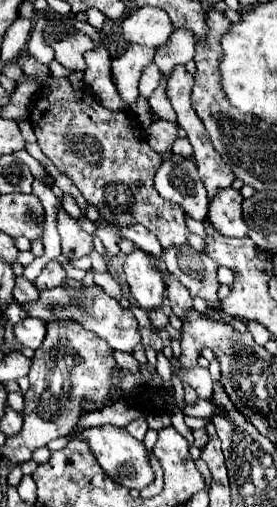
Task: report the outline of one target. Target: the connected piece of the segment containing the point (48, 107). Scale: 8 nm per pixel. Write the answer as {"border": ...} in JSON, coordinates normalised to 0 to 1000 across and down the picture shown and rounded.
{"border":[[[94,101],[65,112],[65,128],[94,152],[166,160],[130,207],[108,215],[108,243],[123,247],[123,262],[137,270],[144,294],[217,333],[217,341],[231,341],[260,353],[260,361],[289,373],[303,393],[354,412],[361,428],[383,440],[397,440],[397,432],[412,432],[412,440],[426,440],[426,444],[505,440],[570,467],[570,475],[592,491],[679,483],[686,456],[671,448],[664,416],[635,400],[585,393],[556,369],[556,345],[563,345],[570,329],[585,325],[585,310],[534,286],[527,262],[520,262],[513,247],[498,243],[498,235],[484,227],[455,227],[448,219],[426,219],[426,223],[390,219],[383,211],[361,207],[354,195],[339,195],[339,187],[325,179],[267,176],[238,152],[188,156],[173,128],[144,128]]]}

